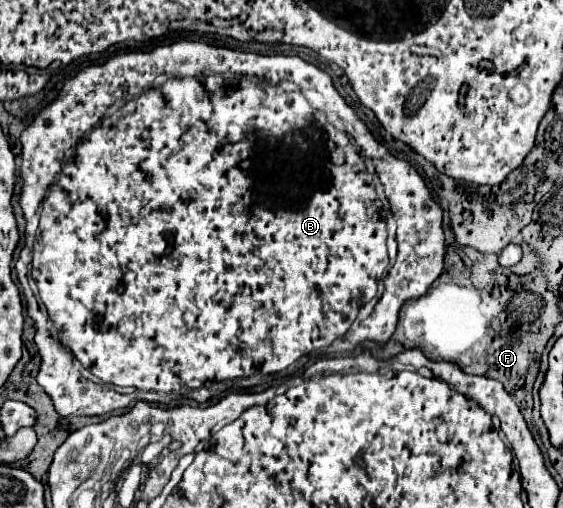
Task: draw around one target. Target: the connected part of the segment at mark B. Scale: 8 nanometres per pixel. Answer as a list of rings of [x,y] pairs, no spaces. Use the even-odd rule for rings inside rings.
[[[182,39],[176,41],[172,44],[168,45],[159,45],[151,51],[141,51],[134,50],[130,52],[125,52],[122,54],[112,55],[104,64],[90,64],[90,66],[86,66],[86,68],[82,68],[74,78],[70,78],[70,80],[66,80],[64,82],[64,86],[62,86],[62,90],[58,92],[58,96],[56,96],[56,100],[54,102],[50,102],[40,114],[36,114],[34,116],[34,120],[32,120],[32,124],[20,134],[20,142],[22,142],[22,166],[20,166],[20,184],[22,184],[22,192],[20,192],[20,206],[22,206],[22,210],[24,210],[24,218],[26,218],[26,240],[24,240],[24,250],[20,250],[20,254],[18,254],[18,260],[16,260],[16,276],[18,276],[18,280],[20,280],[20,286],[22,286],[22,292],[24,292],[24,296],[26,296],[26,308],[28,308],[28,316],[34,320],[34,326],[36,326],[36,336],[34,336],[34,342],[36,342],[36,346],[38,346],[38,352],[40,352],[40,358],[42,358],[42,362],[40,362],[40,370],[38,370],[38,374],[36,374],[36,382],[40,384],[40,388],[52,398],[52,404],[54,404],[54,408],[56,408],[56,412],[58,412],[58,416],[62,416],[62,418],[66,418],[66,416],[102,416],[102,414],[108,414],[108,412],[112,412],[112,410],[120,410],[120,408],[128,408],[134,400],[138,400],[138,394],[136,394],[136,390],[146,390],[146,392],[178,392],[178,390],[182,390],[182,388],[199,388],[191,391],[189,397],[195,400],[198,403],[205,403],[211,397],[212,393],[208,390],[206,386],[202,386],[202,384],[206,384],[206,382],[222,382],[222,380],[234,380],[234,378],[246,378],[246,376],[252,376],[252,374],[274,374],[274,372],[280,372],[280,370],[286,370],[290,364],[294,364],[298,358],[302,358],[302,356],[306,356],[306,354],[310,354],[312,350],[318,350],[318,348],[324,348],[324,346],[330,346],[336,338],[340,338],[340,336],[344,336],[346,332],[348,332],[348,328],[352,326],[352,322],[356,320],[356,316],[358,316],[358,310],[368,302],[368,300],[372,300],[374,296],[376,296],[376,292],[378,292],[378,280],[382,278],[382,274],[384,274],[384,270],[386,270],[386,266],[388,266],[388,252],[386,252],[386,238],[388,238],[388,230],[386,230],[386,218],[387,216],[391,216],[396,224],[398,224],[398,236],[396,236],[396,240],[398,240],[398,260],[396,260],[396,264],[392,266],[392,270],[388,272],[388,276],[384,278],[384,282],[386,282],[386,292],[382,294],[382,298],[378,300],[378,304],[376,304],[376,308],[374,308],[374,312],[364,320],[364,322],[360,322],[360,324],[356,324],[354,326],[354,332],[350,334],[350,336],[346,336],[346,348],[344,350],[354,350],[356,346],[360,346],[362,342],[374,342],[374,344],[378,344],[378,346],[384,346],[388,340],[390,340],[390,336],[394,334],[394,328],[396,328],[396,322],[398,322],[398,310],[400,310],[400,306],[406,302],[406,300],[410,300],[410,298],[418,298],[418,296],[422,296],[422,294],[426,294],[426,290],[430,288],[430,284],[442,274],[442,270],[444,270],[444,258],[446,258],[446,242],[444,242],[444,232],[442,232],[442,208],[434,202],[434,198],[432,198],[432,194],[430,194],[430,190],[426,188],[426,184],[424,184],[424,178],[416,172],[416,168],[410,164],[410,162],[406,162],[404,158],[398,158],[398,156],[394,156],[394,154],[390,154],[384,146],[380,146],[376,140],[374,140],[374,136],[372,136],[372,132],[364,126],[364,122],[356,116],[356,112],[344,102],[344,98],[338,94],[338,90],[334,88],[334,84],[332,84],[332,78],[326,74],[326,72],[322,72],[318,66],[314,66],[314,64],[308,64],[306,60],[302,60],[302,58],[298,56],[286,56],[284,54],[273,54],[273,55],[261,55],[252,52],[234,50],[226,47],[219,47],[215,45],[210,45],[203,41],[191,41],[187,39]],[[156,62],[156,68],[170,68],[170,76],[174,76],[174,78],[168,78],[162,86],[152,86],[152,80],[156,78],[156,68],[152,68],[152,64]],[[224,72],[230,72],[230,74],[238,74],[238,78],[230,78],[230,80],[226,80],[226,78],[222,78],[222,76],[218,76],[218,74],[224,74]],[[328,115],[332,117],[338,117],[342,120],[344,125],[344,131],[338,130],[334,124],[332,124],[332,120],[328,120]],[[72,146],[76,146],[76,150],[74,150],[74,154],[64,162],[64,166],[62,166],[62,158],[64,158],[64,152],[68,150],[68,148],[72,148]],[[364,154],[364,156],[370,156],[372,158],[372,167],[367,168],[365,164],[365,158],[360,156]],[[377,176],[377,184],[382,184],[384,192],[386,192],[386,198],[388,201],[384,202],[380,198],[378,198],[378,194],[375,189],[374,177]],[[30,262],[32,262],[32,278],[34,278],[34,282],[36,282],[36,286],[38,286],[38,296],[40,296],[40,300],[42,300],[42,304],[46,306],[46,312],[48,312],[48,316],[50,316],[50,320],[54,322],[54,326],[56,326],[56,330],[58,330],[58,338],[60,338],[60,342],[74,354],[74,358],[78,360],[74,360],[72,358],[72,354],[58,342],[58,338],[52,334],[54,332],[54,328],[52,328],[52,322],[48,320],[48,316],[42,312],[42,308],[40,308],[40,304],[38,304],[38,299],[34,296],[34,292],[32,292],[32,288],[30,288],[30,284],[28,284],[28,272],[30,272]],[[180,316],[184,316],[186,320],[184,320],[184,324],[190,328],[190,330],[186,330],[186,332],[190,332],[190,334],[186,334],[186,336],[190,336],[190,338],[180,338],[182,336],[182,318]]]

